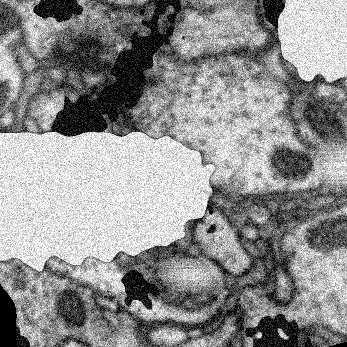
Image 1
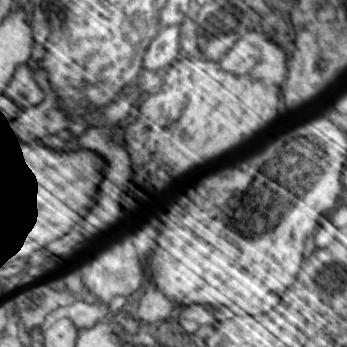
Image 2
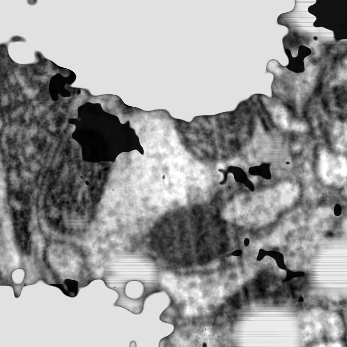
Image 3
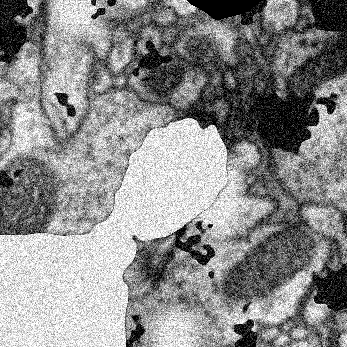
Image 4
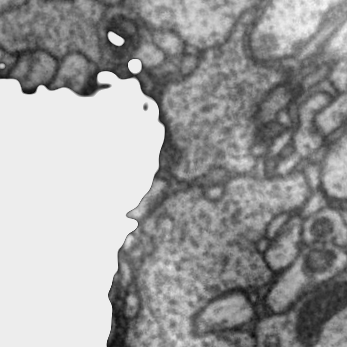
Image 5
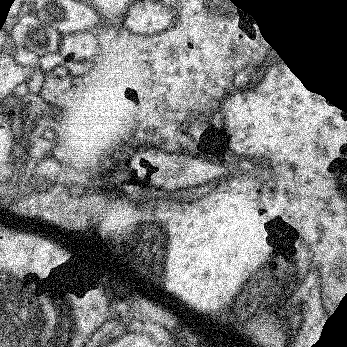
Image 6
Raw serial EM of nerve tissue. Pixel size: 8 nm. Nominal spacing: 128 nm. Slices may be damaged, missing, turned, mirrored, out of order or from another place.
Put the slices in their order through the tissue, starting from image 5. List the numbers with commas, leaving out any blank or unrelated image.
5, 6, 3, 4, 1, 2

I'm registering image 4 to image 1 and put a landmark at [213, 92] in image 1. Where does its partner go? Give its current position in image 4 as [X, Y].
[113, 160]

